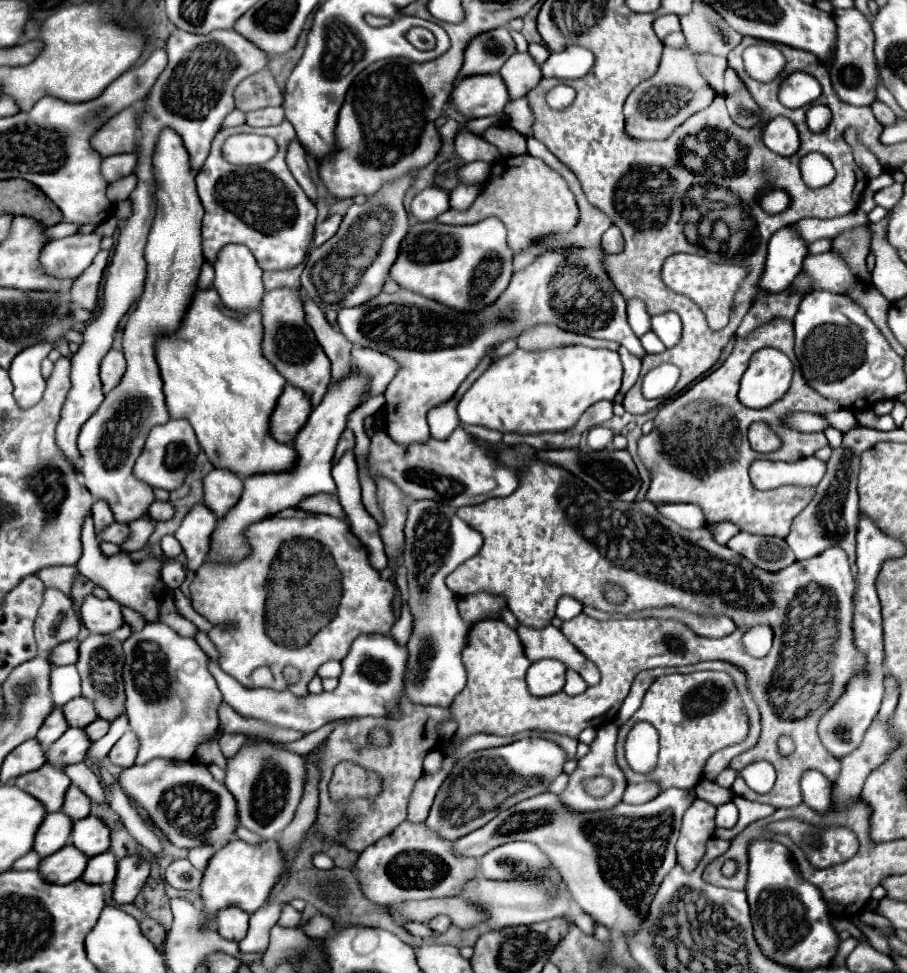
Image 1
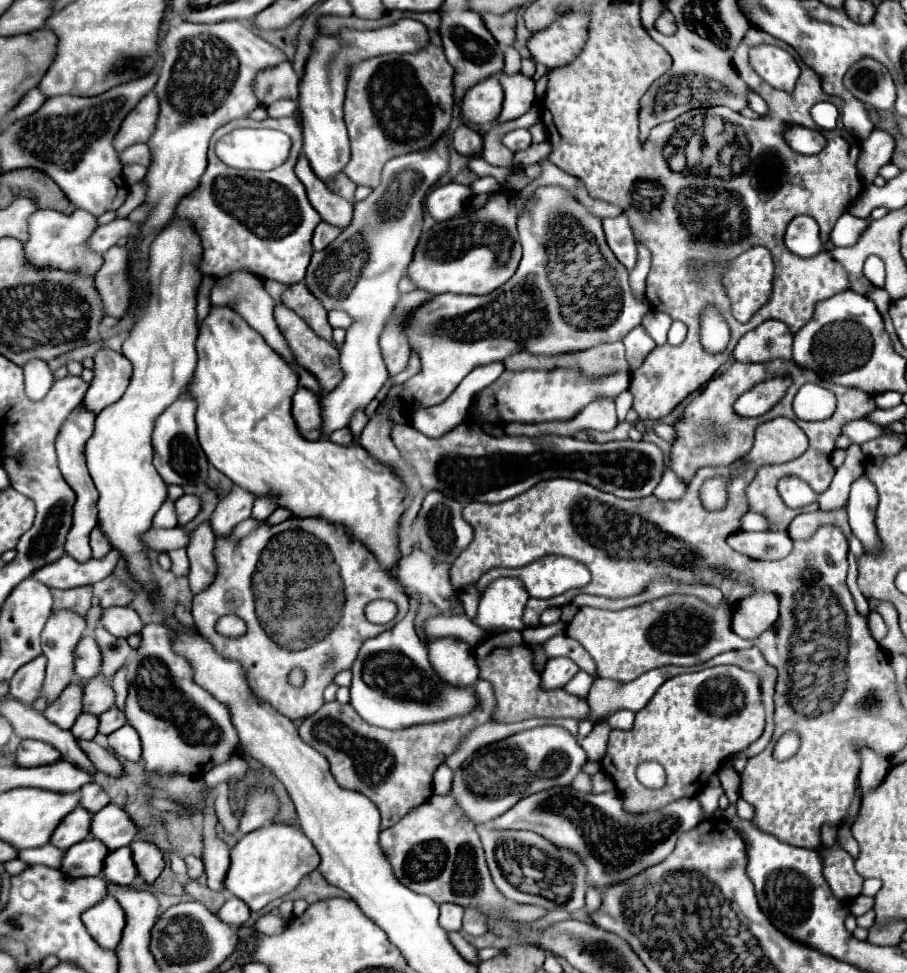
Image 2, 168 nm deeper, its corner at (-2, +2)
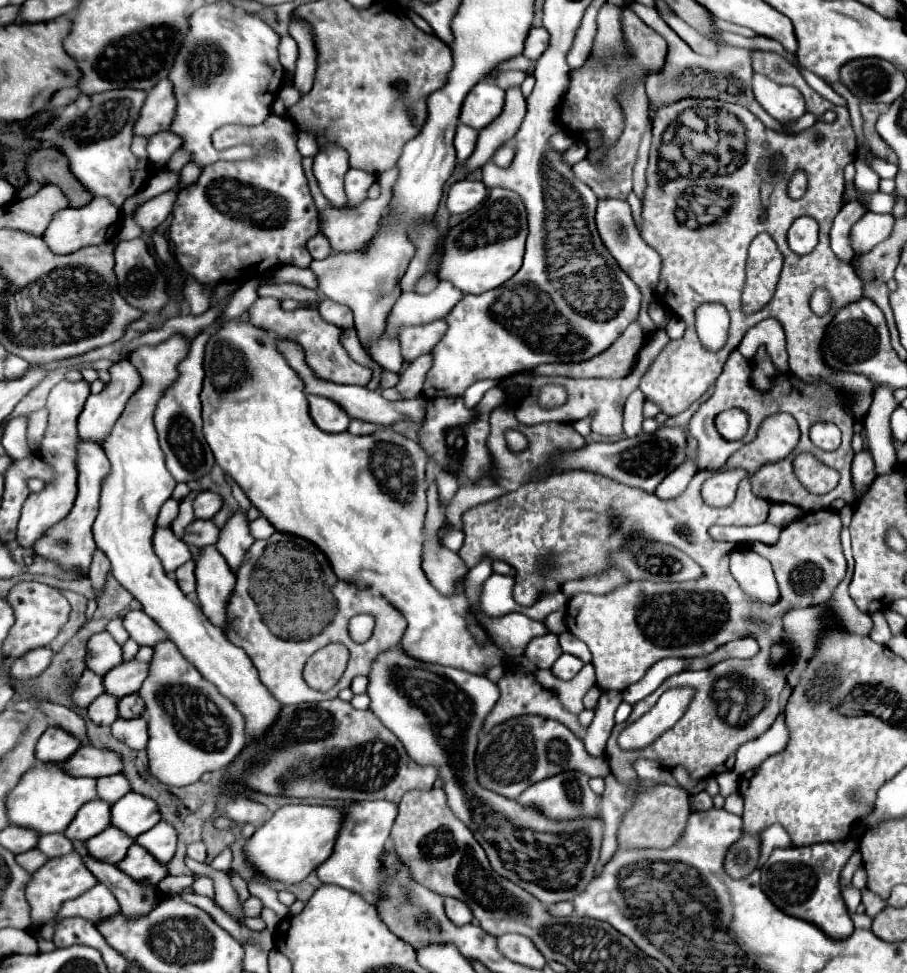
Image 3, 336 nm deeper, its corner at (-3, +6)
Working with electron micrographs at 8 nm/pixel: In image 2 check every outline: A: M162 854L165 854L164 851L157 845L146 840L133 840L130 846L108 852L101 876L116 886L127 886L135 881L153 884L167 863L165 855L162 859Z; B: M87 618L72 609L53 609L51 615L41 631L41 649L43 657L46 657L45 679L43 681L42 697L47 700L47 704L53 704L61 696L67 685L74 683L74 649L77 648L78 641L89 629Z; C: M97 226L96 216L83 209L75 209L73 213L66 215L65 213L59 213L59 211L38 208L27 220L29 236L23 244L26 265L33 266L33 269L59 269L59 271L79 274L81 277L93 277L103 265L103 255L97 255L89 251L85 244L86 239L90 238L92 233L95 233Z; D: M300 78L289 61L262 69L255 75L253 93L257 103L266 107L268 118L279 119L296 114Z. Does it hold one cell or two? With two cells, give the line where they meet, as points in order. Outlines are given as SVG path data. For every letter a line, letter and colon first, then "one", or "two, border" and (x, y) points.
A: two, border (129, 846), (133, 863), (137, 880)
B: one
C: one
D: two, border (296, 100), (280, 99), (265, 106)

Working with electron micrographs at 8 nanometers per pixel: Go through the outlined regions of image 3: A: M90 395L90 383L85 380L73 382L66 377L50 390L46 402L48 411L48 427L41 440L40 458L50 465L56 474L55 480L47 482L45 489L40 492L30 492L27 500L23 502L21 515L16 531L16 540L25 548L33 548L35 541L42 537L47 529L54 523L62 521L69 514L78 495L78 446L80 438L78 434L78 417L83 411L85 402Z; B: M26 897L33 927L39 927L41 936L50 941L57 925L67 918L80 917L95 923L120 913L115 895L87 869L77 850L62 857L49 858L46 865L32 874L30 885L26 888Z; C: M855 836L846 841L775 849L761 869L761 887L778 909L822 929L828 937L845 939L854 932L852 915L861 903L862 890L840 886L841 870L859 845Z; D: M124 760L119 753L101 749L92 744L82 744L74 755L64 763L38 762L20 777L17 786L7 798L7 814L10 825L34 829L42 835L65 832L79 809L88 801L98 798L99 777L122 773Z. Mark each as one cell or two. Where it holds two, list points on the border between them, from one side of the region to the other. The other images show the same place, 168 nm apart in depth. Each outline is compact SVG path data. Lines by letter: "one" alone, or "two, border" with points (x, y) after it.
A: one
B: two, border (97, 883), (74, 898), (68, 899), (59, 908), (53, 919), (39, 927)
C: two, border (842, 888), (841, 895), (846, 909), (851, 916)
D: two, border (62, 764), (61, 766), (74, 776), (91, 776), (97, 779)

